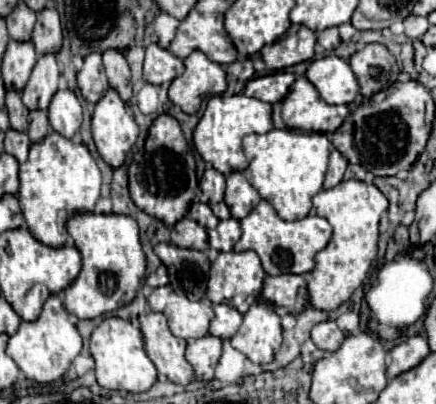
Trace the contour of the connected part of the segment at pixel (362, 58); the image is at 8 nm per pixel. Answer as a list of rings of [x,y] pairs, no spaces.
[[[368,43],[364,49],[356,51],[348,63],[356,73],[360,95],[366,99],[388,89],[400,73],[394,55],[380,43]]]

